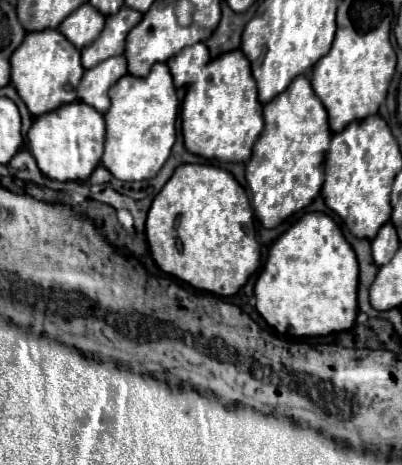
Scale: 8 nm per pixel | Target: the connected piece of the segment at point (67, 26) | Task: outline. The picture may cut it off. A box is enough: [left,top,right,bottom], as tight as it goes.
[59,4,105,48]

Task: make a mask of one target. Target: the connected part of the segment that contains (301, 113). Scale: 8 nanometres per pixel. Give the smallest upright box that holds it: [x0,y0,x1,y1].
[247,76,331,228]

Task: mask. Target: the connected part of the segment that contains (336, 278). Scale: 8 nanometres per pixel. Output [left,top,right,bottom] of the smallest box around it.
[255,212,358,336]

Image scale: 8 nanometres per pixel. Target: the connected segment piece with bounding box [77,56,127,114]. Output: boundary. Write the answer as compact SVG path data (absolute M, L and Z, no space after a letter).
M113 56L105 62L97 64L95 68L85 70L79 86L77 96L81 102L97 108L101 114L109 110L109 88L127 74L127 60L125 56Z

